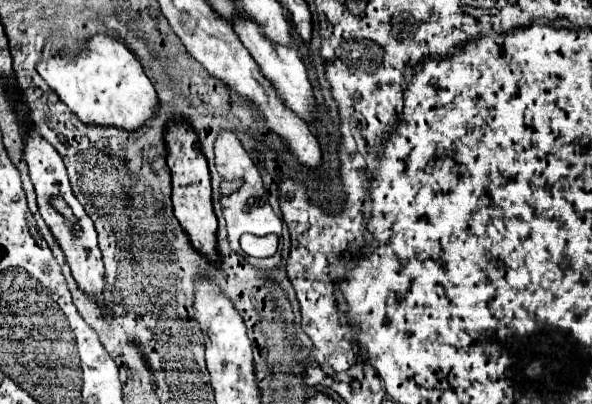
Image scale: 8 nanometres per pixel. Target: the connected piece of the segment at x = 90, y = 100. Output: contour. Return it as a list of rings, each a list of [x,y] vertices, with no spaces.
[[[94,35],[74,61],[52,57],[38,65],[38,73],[60,101],[66,103],[68,109],[86,125],[116,127],[126,133],[134,133],[158,113],[158,95],[154,85],[144,75],[140,61],[114,37]]]

